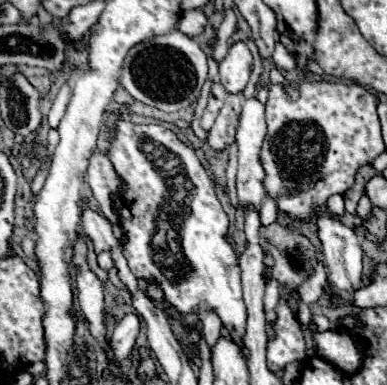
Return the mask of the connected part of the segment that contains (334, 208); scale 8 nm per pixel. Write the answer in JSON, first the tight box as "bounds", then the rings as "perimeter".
{"bounds":[326,195,346,217],"perimeter":[[[332,195],[326,203],[326,213],[328,215],[334,215],[334,217],[342,217],[346,213],[344,209],[344,199],[340,195]]]}

